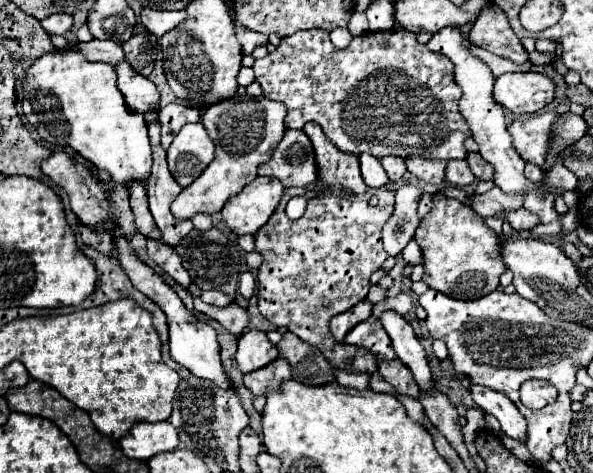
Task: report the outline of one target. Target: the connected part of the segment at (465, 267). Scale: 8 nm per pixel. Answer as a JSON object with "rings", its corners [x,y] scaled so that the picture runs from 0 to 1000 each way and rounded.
{"rings":[[[732,410],[732,436],[712,461],[698,503],[712,524],[718,562],[715,596],[725,609],[772,634],[803,634],[840,609],[843,579],[853,571],[840,495],[793,436]]]}

